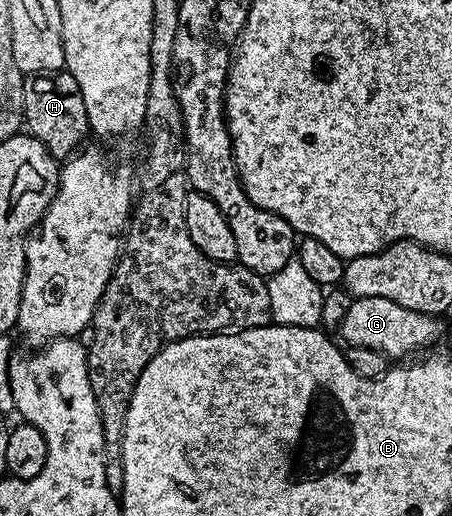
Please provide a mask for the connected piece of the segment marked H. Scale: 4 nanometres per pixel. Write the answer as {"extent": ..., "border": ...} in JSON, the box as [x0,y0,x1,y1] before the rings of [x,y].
{"extent":[23,71,90,159],"border":[[[58,71],[48,75],[29,75],[25,77],[23,87],[24,128],[30,137],[39,139],[52,157],[68,159],[82,148],[84,137],[90,136],[87,111],[75,83],[75,75],[67,71]]]}

